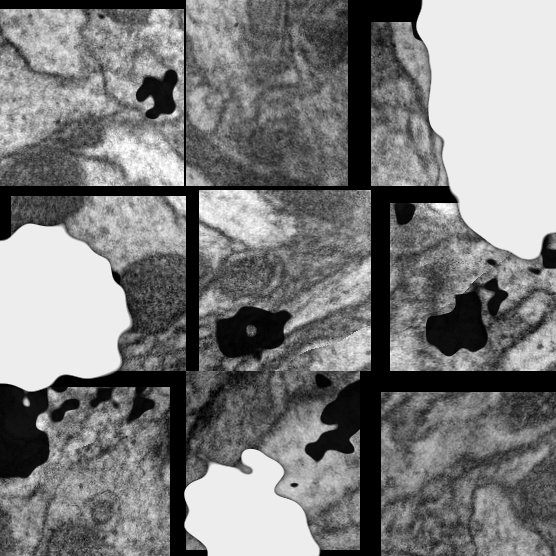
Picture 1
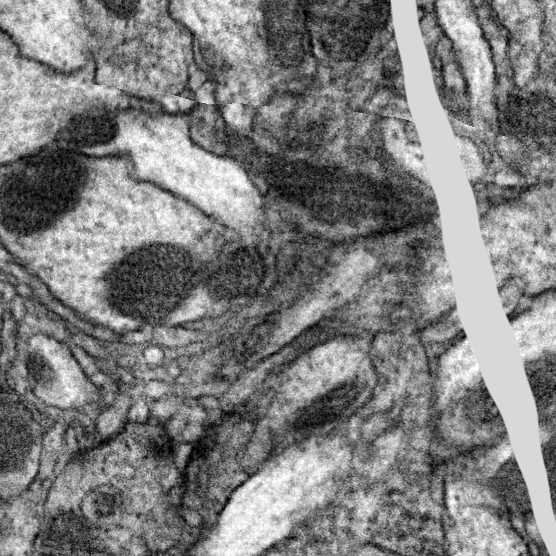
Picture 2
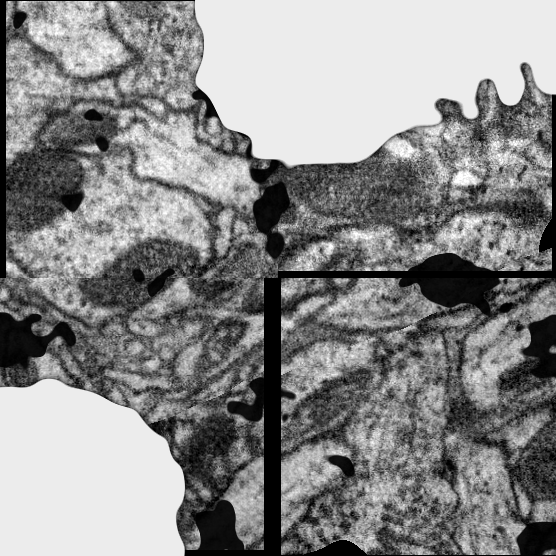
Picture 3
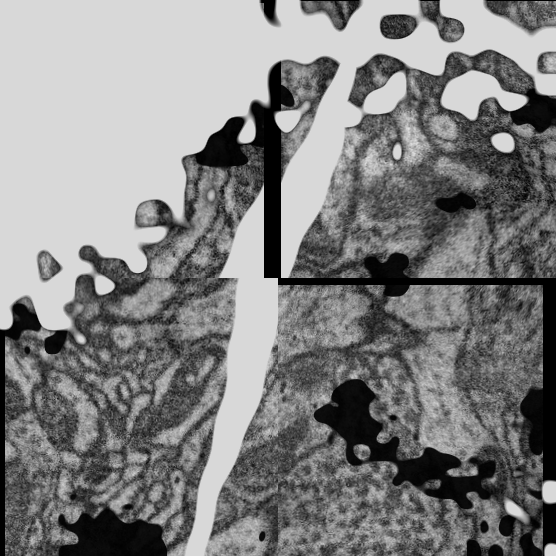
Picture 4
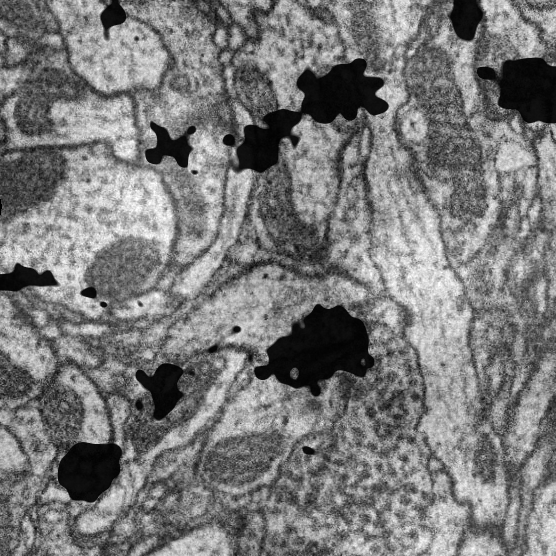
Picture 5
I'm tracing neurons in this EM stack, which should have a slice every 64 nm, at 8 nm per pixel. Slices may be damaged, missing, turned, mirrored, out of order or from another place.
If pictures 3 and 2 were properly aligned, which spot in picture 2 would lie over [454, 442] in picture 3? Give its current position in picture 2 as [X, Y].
[441, 456]

